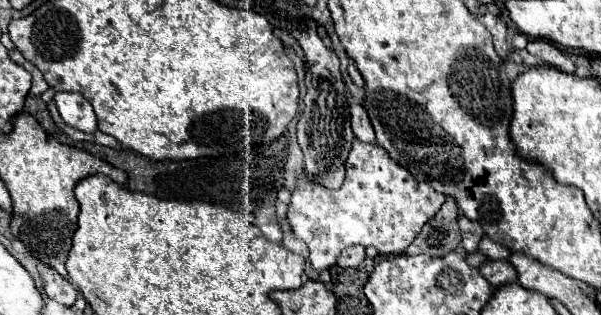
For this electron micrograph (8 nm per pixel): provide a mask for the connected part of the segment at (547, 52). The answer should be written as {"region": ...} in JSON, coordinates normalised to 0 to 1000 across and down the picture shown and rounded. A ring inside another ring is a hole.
{"region":[[[882,130],[875,156],[879,156],[879,168],[892,175],[902,200],[925,213],[945,238],[955,238],[955,225],[958,225],[955,200],[942,175],[935,175],[935,162],[925,143],[918,143],[912,130]]]}

